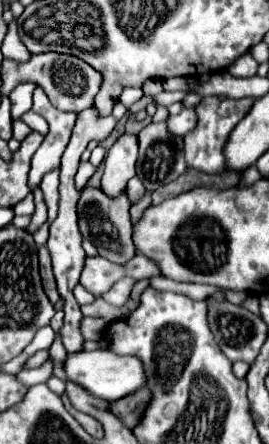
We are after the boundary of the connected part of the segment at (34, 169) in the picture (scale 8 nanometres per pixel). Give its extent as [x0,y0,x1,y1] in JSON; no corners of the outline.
[28,87,76,187]

